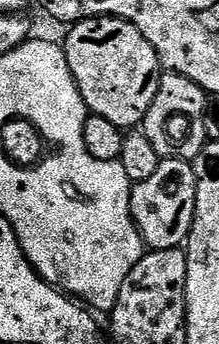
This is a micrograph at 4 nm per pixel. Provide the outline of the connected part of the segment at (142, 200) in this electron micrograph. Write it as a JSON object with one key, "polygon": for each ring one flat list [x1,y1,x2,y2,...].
{"polygon":[[159,159,154,173,130,190,130,218,142,235,143,245,155,252,185,245,195,208,196,178,193,163,189,160]]}

